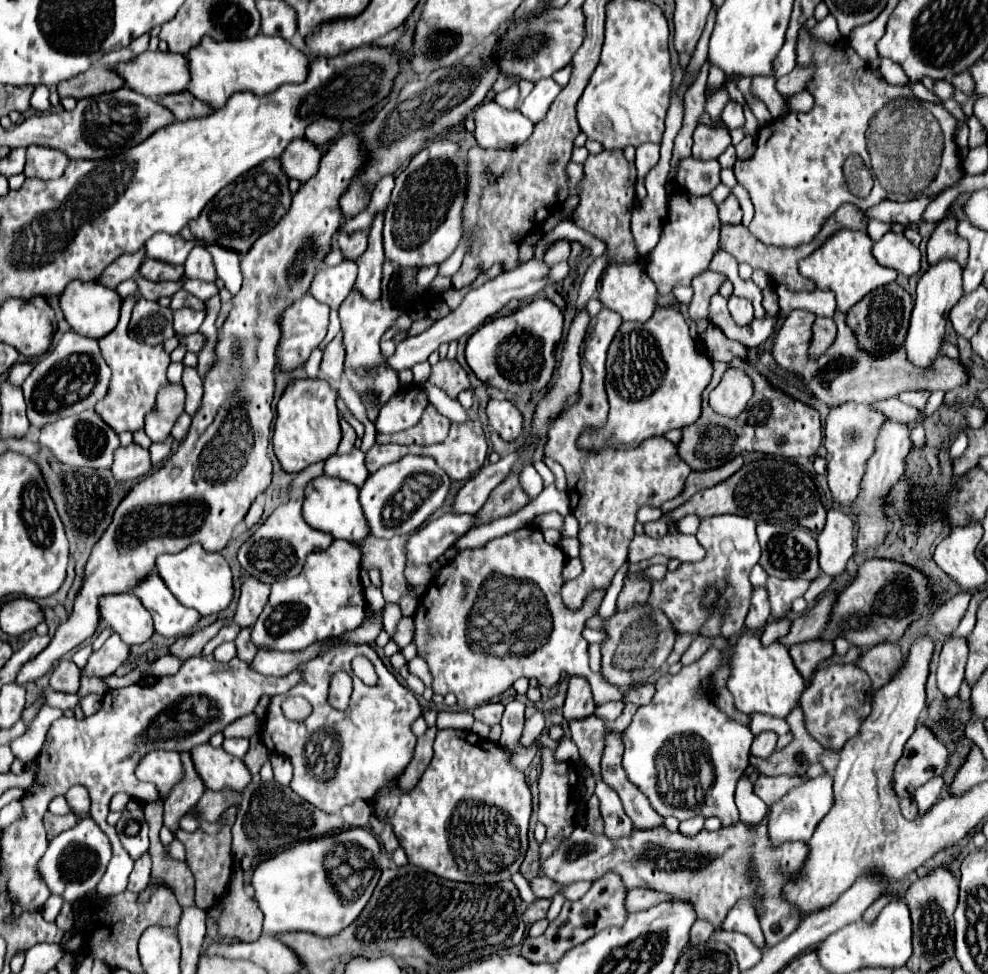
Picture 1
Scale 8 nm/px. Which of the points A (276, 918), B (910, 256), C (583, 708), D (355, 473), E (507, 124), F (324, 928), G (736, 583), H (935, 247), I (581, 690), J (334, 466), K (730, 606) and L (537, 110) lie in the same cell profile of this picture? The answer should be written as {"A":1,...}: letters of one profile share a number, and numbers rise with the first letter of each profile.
{"A":1,"B":2,"C":3,"D":4,"E":5,"F":1,"G":6,"H":7,"I":3,"J":4,"K":6,"L":8}

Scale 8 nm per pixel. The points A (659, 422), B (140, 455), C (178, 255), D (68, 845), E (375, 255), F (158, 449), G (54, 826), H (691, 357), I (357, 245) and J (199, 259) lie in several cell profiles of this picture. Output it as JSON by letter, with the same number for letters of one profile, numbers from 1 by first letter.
{"A":1,"B":2,"C":3,"D":4,"E":5,"F":6,"G":7,"H":1,"I":8,"J":9}

